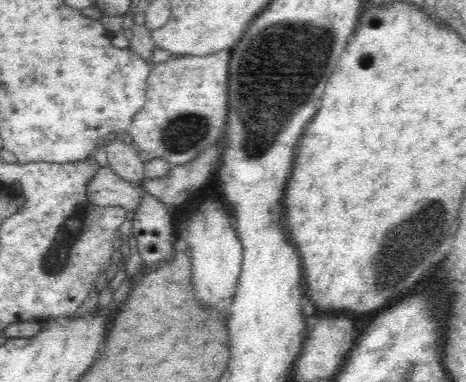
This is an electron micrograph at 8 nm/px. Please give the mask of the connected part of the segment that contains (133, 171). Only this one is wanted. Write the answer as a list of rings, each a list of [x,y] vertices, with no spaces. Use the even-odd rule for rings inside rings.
[[[114,139],[106,145],[106,155],[108,155],[108,167],[114,169],[122,179],[140,185],[142,179],[146,177],[144,163],[138,159],[138,151],[134,149],[134,143],[128,145],[120,139]]]

